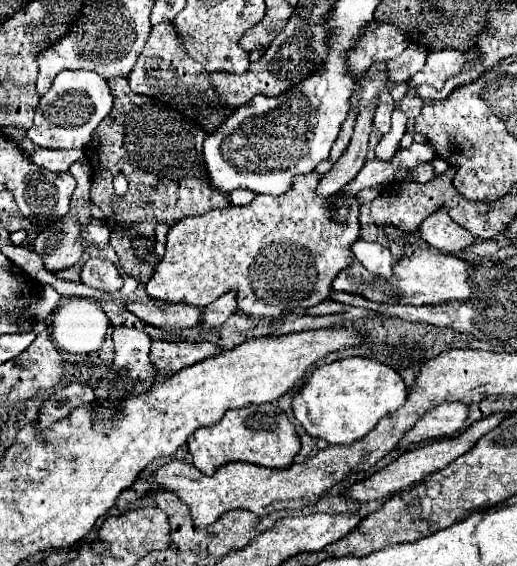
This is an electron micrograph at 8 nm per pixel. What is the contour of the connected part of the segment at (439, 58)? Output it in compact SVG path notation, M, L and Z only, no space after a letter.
M472 46L468 52L460 52L460 50L430 52L424 68L410 80L410 84L412 86L428 84L428 86L440 90L450 76L460 74L464 68L472 66L478 60L480 60L480 52L476 46Z

